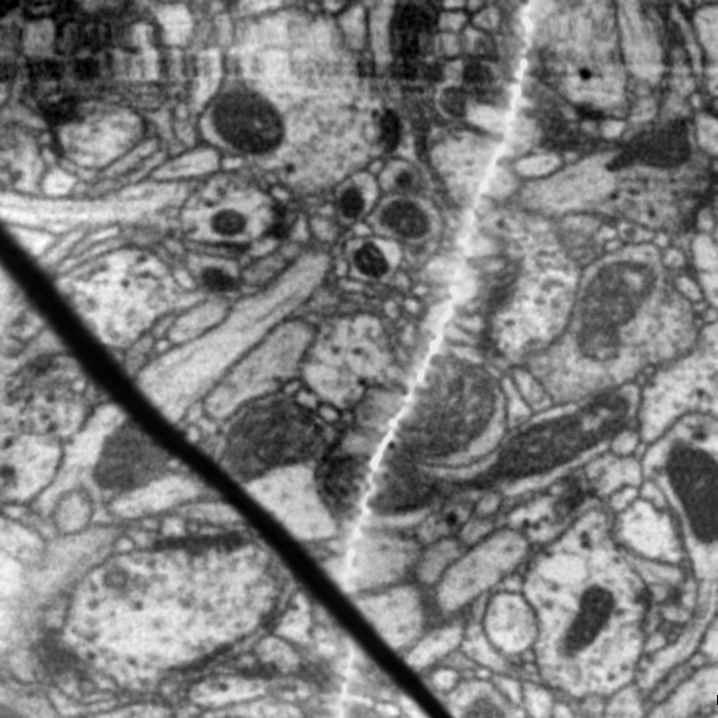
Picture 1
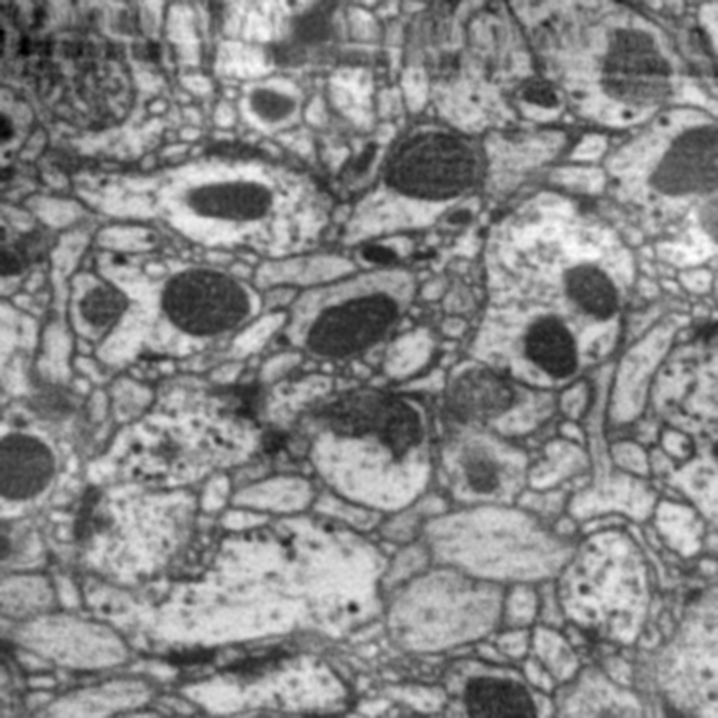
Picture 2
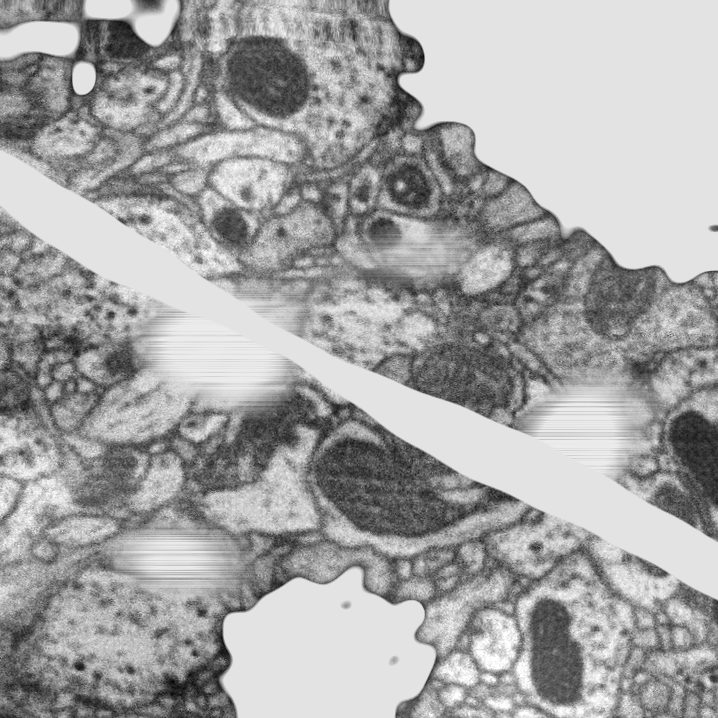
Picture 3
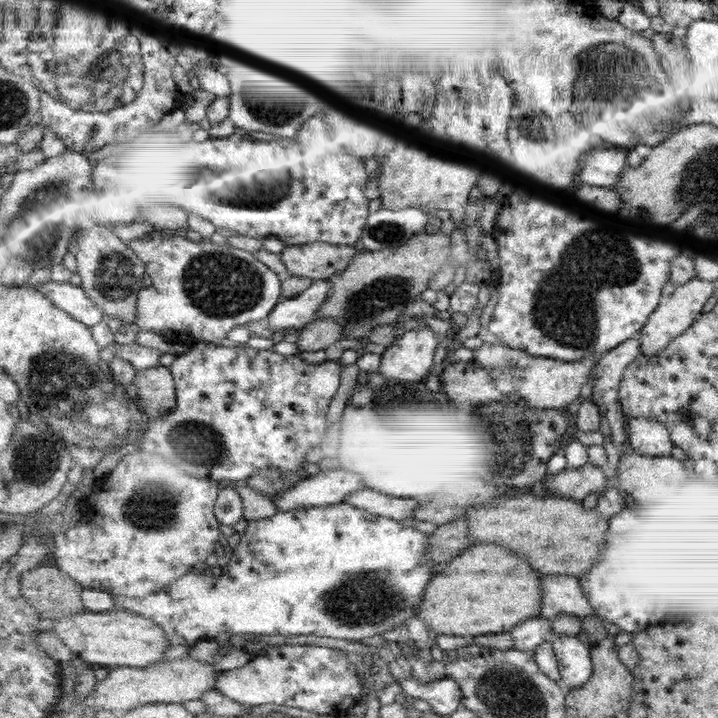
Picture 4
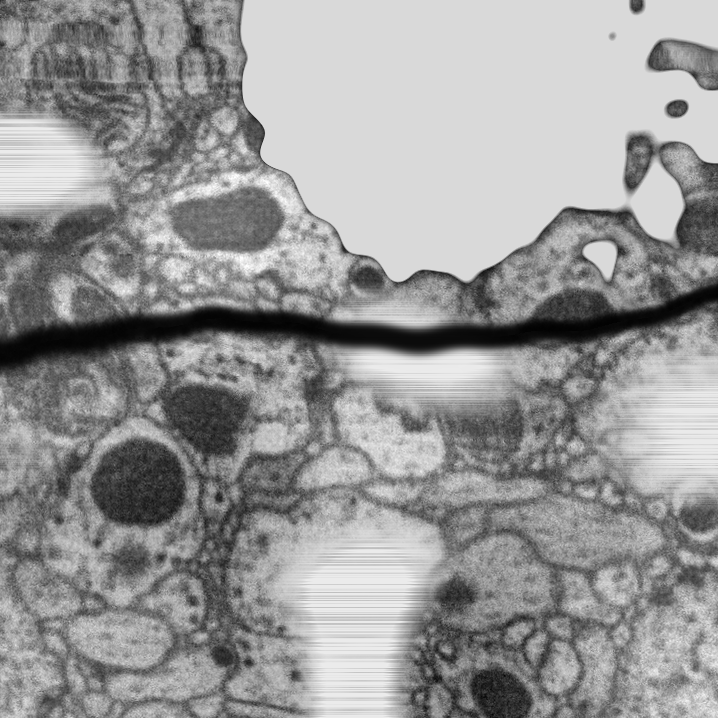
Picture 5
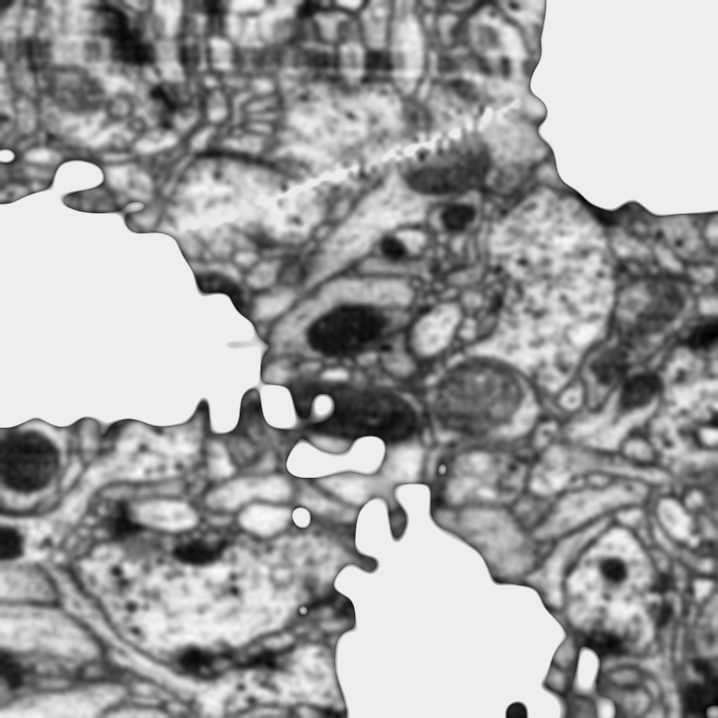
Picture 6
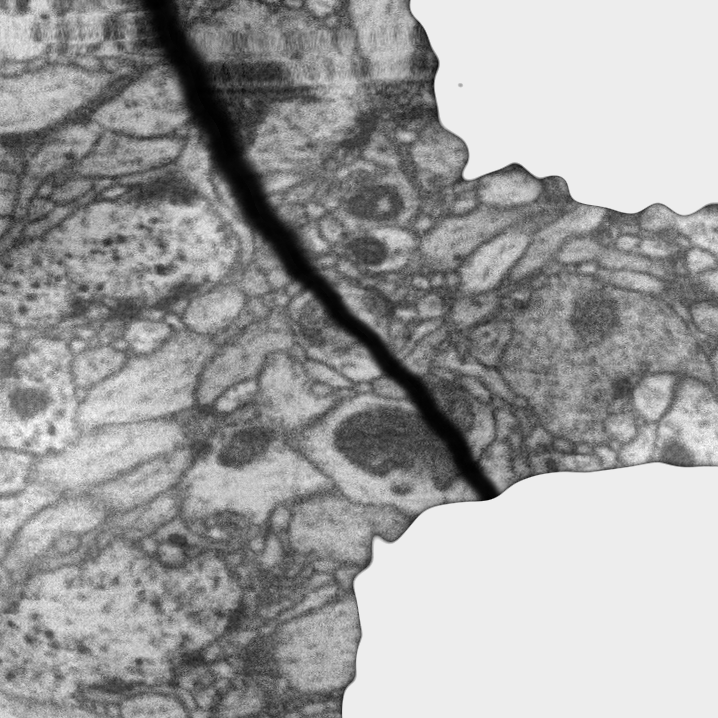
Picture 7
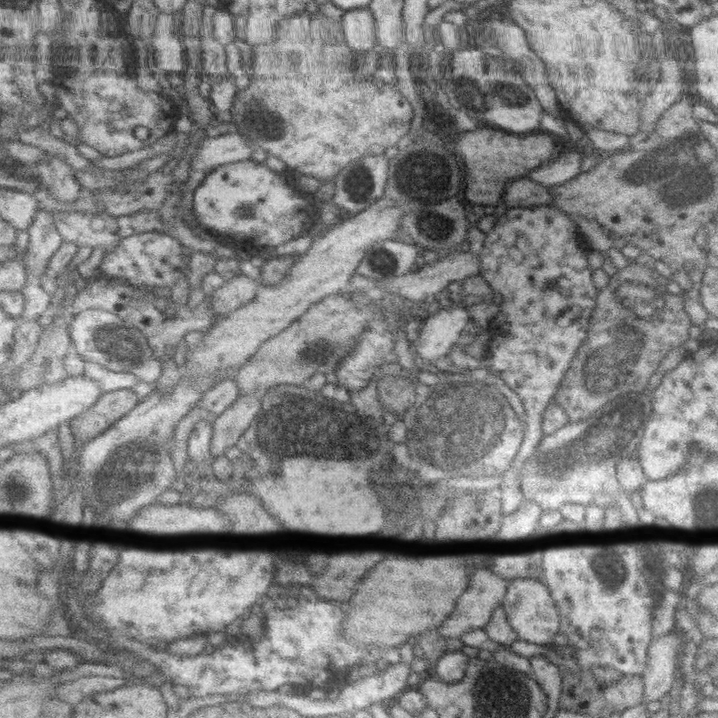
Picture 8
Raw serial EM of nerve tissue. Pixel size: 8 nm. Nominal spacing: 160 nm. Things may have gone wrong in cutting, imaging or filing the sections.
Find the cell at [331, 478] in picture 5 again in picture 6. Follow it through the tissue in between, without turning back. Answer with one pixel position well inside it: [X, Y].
[230, 497]

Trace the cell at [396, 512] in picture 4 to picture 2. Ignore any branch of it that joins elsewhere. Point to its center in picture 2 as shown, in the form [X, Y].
[363, 520]

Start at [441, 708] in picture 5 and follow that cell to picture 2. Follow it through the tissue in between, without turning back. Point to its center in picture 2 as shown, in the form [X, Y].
[426, 701]

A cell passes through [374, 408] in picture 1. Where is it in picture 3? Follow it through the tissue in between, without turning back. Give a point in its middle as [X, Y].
[396, 374]

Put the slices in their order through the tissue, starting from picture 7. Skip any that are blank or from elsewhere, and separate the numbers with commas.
7, 3, 1, 8, 6, 2, 4, 5

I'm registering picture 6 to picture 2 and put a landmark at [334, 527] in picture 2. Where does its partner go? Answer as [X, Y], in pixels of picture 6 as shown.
[343, 524]

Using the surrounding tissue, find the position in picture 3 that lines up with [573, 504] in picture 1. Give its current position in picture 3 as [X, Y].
[567, 529]

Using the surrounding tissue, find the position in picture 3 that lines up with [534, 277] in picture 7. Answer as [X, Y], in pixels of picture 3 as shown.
[554, 256]

